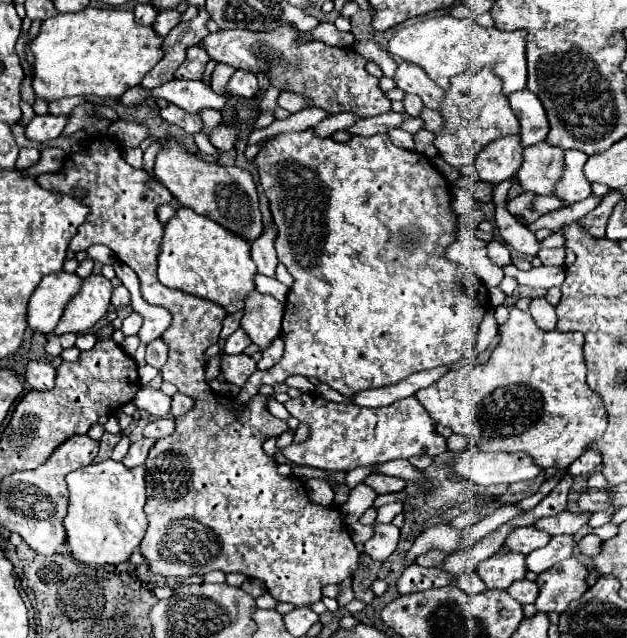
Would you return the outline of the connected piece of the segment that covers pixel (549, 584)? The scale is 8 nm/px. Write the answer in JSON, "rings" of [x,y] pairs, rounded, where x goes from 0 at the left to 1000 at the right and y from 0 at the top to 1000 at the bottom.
{"rings":[[[907,875],[856,903],[860,934],[853,953],[860,959],[898,959],[911,940],[920,940],[939,918],[933,912],[939,893],[923,878]]]}

